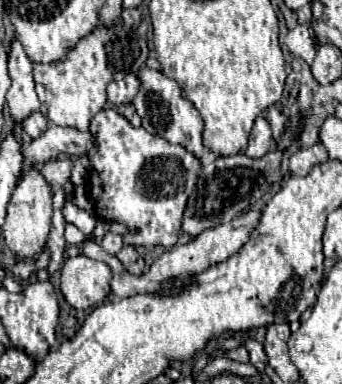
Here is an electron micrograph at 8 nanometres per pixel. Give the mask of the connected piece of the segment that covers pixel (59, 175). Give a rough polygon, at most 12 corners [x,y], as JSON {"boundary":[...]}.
{"boundary":[[71,158],[49,160],[41,174],[53,192],[71,178]]}

